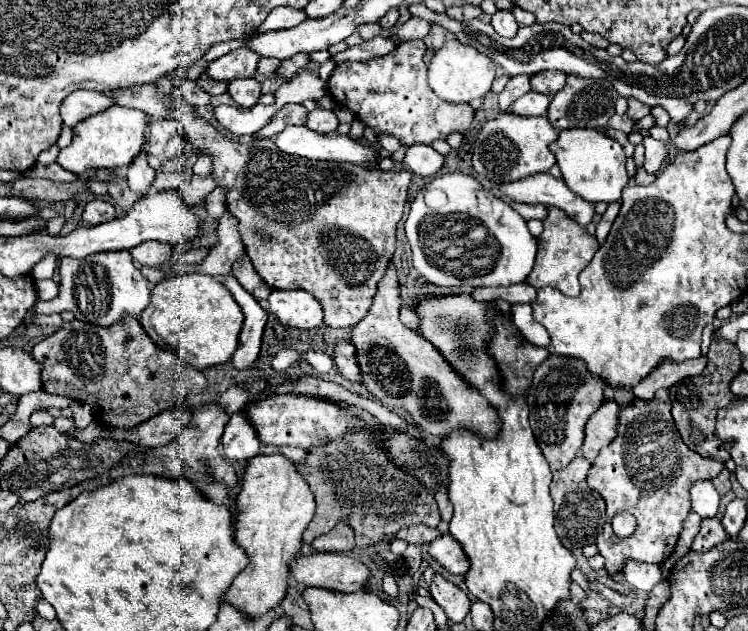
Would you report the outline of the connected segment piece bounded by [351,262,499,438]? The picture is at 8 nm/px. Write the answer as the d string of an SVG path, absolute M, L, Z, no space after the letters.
M389 262L389 268L385 276L377 284L377 292L373 306L369 308L367 316L351 328L351 344L357 348L357 364L361 368L361 380L363 386L385 406L395 406L395 408L405 408L411 416L413 422L425 430L425 432L451 432L459 426L471 428L483 438L493 438L499 430L499 418L497 412L483 400L475 388L471 388L467 382L463 382L443 360L443 356L435 350L431 342L427 342L421 334L415 330L407 328L399 320L399 306L403 304L401 298L401 286L397 278L397 270L393 262Z

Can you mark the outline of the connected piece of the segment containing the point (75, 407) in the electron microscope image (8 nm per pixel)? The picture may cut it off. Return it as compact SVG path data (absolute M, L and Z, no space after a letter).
M75 400L75 402L71 402L69 408L71 408L71 412L73 412L73 422L77 424L77 428L85 428L85 426L91 424L93 412L91 412L91 408L87 408L87 404Z

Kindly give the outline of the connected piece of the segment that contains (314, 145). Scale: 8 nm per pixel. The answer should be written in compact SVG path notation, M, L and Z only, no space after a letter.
M287 126L275 140L275 144L287 152L309 160L331 160L331 162L351 162L363 166L365 170L373 170L377 166L379 154L363 146L349 136L331 132L317 134L305 126Z

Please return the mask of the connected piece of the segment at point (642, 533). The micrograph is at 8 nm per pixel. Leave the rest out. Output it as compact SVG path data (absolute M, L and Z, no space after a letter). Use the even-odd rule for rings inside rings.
M659 390L651 400L635 398L621 406L617 436L599 452L587 474L587 484L591 484L607 504L607 522L597 538L599 554L605 558L605 570L617 574L627 560L647 564L665 562L677 544L683 520L691 512L691 484L715 478L723 468L723 462L703 458L685 446L671 418L671 400L667 390ZM621 512L629 512L637 518L633 536L619 538L613 532L611 518Z

